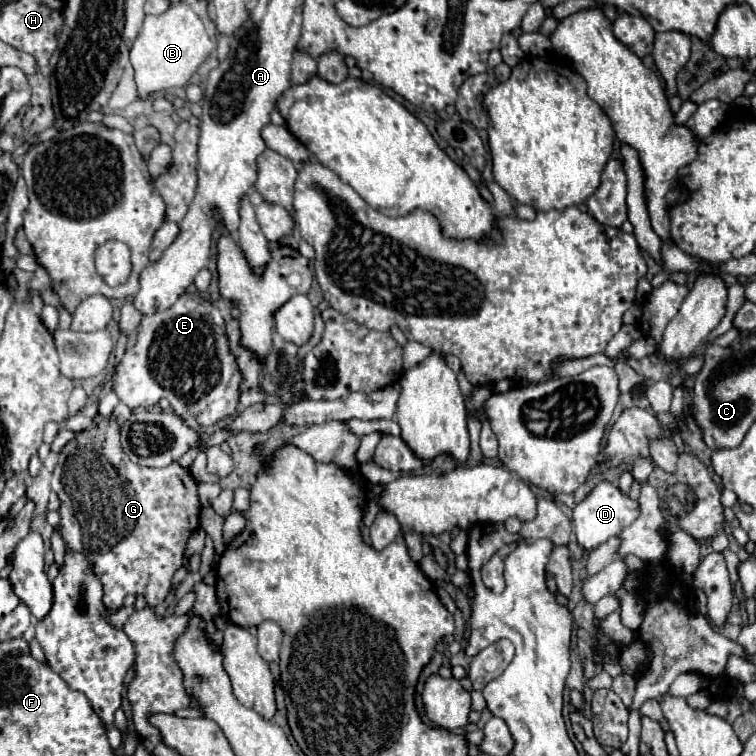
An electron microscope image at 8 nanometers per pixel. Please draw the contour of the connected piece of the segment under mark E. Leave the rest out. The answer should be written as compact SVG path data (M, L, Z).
M181 294L177 302L159 314L143 316L137 328L135 346L129 348L117 368L113 380L113 392L121 398L129 408L151 408L161 398L167 398L173 412L191 428L213 426L237 412L239 406L239 386L243 382L243 374L237 366L235 356L229 350L229 338L225 332L225 320L217 306L213 306L207 298L195 294Z

